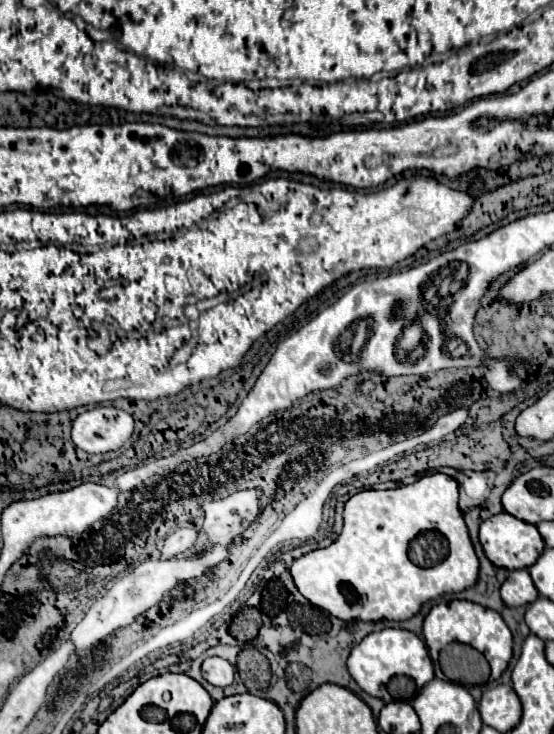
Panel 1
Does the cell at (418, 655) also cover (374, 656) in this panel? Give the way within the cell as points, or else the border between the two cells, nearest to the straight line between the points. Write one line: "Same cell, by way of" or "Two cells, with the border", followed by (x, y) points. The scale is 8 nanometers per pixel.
Same cell, by way of (395, 657)

